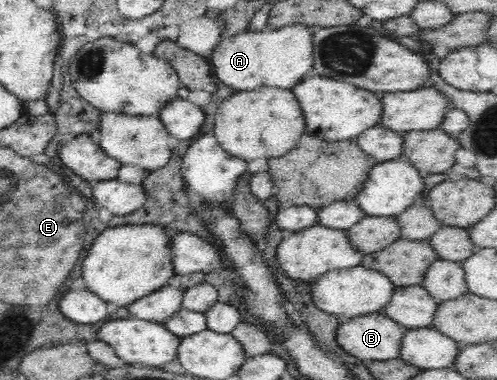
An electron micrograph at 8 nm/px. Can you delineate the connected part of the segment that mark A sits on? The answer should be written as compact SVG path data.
M289 24L277 29L264 31L243 31L230 38L221 39L217 47L211 53L212 71L223 85L227 85L234 91L251 91L258 87L278 87L279 89L292 89L295 83L303 77L312 74L312 35L307 26L301 24Z

